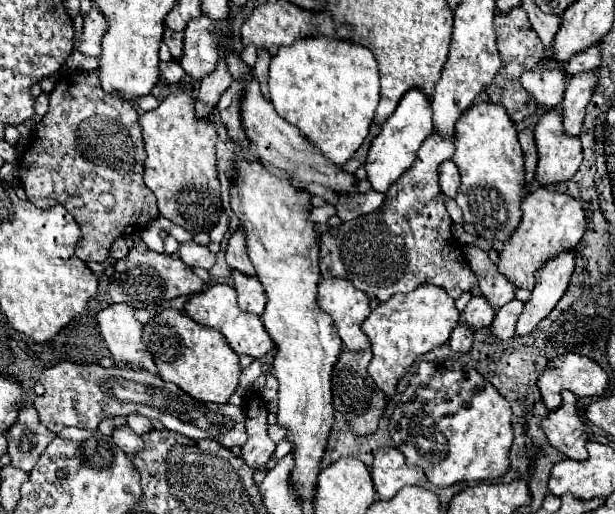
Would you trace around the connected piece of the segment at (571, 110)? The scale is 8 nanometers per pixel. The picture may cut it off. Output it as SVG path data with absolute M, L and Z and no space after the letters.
M586 72L586 74L576 74L568 78L564 100L562 100L562 124L564 124L564 134L568 136L578 136L582 122L584 122L584 110L586 104L590 102L590 96L596 86L596 72Z

